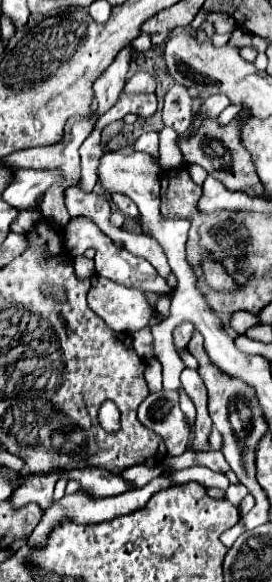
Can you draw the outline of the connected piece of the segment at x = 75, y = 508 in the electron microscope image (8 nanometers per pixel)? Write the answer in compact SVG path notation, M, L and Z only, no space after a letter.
M163 472L163 476L159 478L153 478L145 488L139 488L139 490L129 490L125 494L119 494L119 496L111 496L111 498L101 498L101 500L95 500L95 498L89 498L85 496L81 490L77 494L71 494L71 496L63 496L59 502L55 502L41 518L41 522L37 524L37 528L33 530L33 548L35 550L43 550L47 546L47 540L49 540L49 528L53 528L53 524L59 524L61 520L75 520L77 524L89 524L89 522L105 522L105 520L111 520L115 516L123 516L127 512L135 512L137 508L143 508L145 502L153 496L153 492L159 492L161 488L169 488L171 482L167 480L167 472Z

